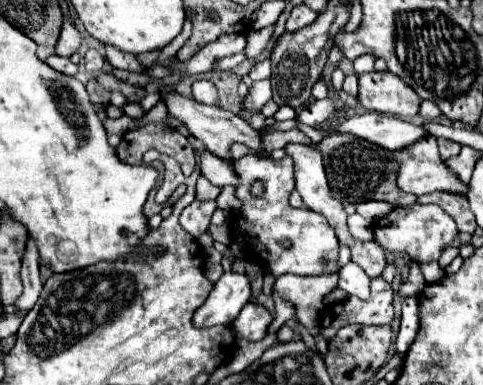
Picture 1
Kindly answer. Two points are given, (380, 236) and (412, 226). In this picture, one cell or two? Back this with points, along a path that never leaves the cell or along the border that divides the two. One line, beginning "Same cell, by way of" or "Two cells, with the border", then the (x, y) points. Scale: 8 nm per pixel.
Same cell, by way of (393, 239)

